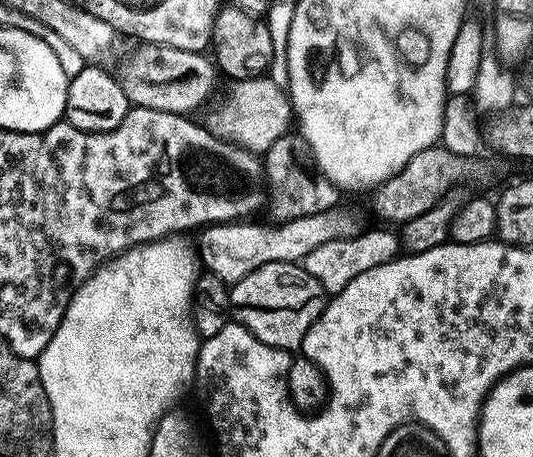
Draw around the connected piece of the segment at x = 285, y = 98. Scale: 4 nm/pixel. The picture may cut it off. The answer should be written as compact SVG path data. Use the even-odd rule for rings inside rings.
M272 77L249 78L246 82L234 81L231 102L226 114L217 114L211 123L211 129L219 138L248 150L250 154L264 155L275 144L275 140L290 133L291 103L289 95L272 82Z

